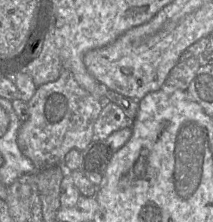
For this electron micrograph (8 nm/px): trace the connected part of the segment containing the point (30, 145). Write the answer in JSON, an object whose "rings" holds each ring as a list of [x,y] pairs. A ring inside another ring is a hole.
{"rings":[[[63,69],[59,78],[37,87],[27,102],[29,119],[22,122],[17,136],[20,151],[28,157],[37,172],[52,166],[62,166],[71,149],[83,151],[94,139],[93,127],[102,108],[103,100],[83,89],[72,73]]]}

